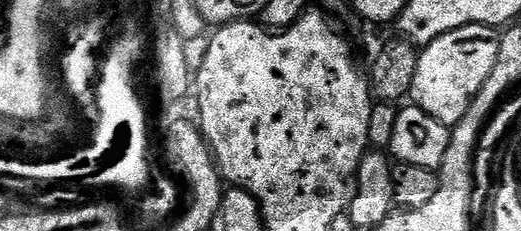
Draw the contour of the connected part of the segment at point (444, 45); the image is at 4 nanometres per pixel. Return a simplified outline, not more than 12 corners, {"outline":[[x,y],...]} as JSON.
{"outline":[[467,24],[423,45],[411,103],[462,122],[501,33]]}

